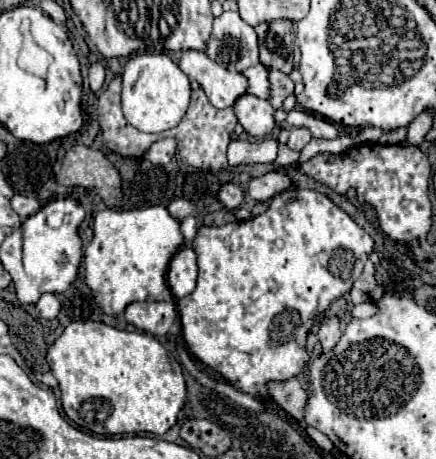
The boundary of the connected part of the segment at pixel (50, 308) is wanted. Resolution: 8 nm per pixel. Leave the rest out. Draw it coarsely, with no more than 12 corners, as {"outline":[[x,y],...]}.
{"outline":[[44,293],[36,303],[42,319],[54,319],[60,301],[52,293]]}

